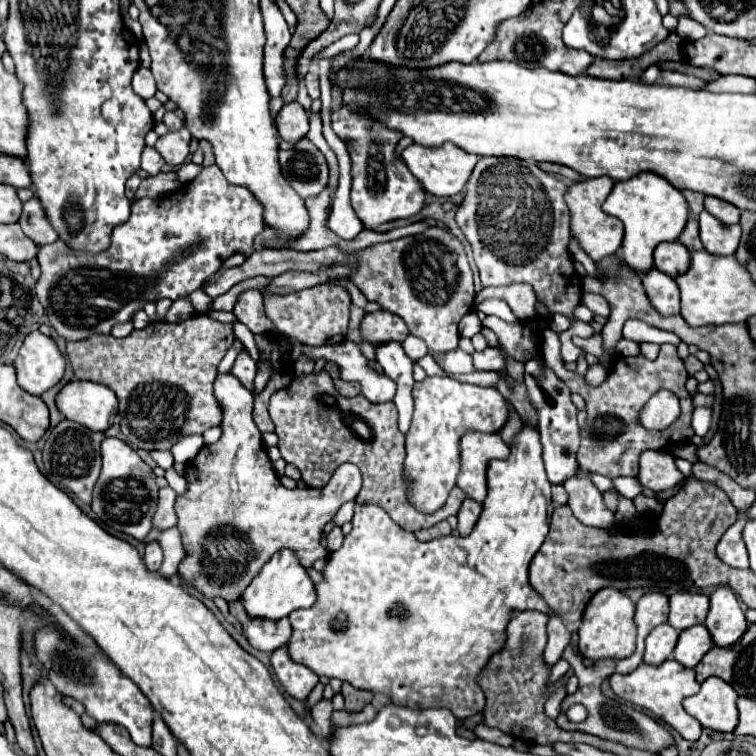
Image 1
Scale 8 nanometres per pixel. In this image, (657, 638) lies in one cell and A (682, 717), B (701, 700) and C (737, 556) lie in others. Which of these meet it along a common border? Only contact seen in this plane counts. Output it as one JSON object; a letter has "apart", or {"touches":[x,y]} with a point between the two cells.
{"A":{"touches":[655,665]},"B":"apart","C":"apart"}

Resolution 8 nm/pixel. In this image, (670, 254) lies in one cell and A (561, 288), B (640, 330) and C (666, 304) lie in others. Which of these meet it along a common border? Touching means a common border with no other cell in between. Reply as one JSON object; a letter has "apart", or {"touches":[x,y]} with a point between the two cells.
{"A":"apart","B":"apart","C":{"touches":[664,272]}}

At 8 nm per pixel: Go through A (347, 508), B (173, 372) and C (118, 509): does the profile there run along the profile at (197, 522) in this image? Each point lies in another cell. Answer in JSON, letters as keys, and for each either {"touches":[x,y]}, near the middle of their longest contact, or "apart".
{"A":{"touches":[340,507]},"B":{"touches":[216,399]},"C":"apart"}

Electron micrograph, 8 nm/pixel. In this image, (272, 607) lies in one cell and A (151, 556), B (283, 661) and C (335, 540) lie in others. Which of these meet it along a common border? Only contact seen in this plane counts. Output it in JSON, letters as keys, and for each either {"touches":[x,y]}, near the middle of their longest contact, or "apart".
{"A":"apart","B":"apart","C":"apart"}

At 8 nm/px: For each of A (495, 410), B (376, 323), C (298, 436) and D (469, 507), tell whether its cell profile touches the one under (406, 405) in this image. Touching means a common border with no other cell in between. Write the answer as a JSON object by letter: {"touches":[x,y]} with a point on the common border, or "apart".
{"A":{"touches":[413,408]},"B":{"touches":[386,341]},"C":{"touches":[397,419]},"D":"apart"}

